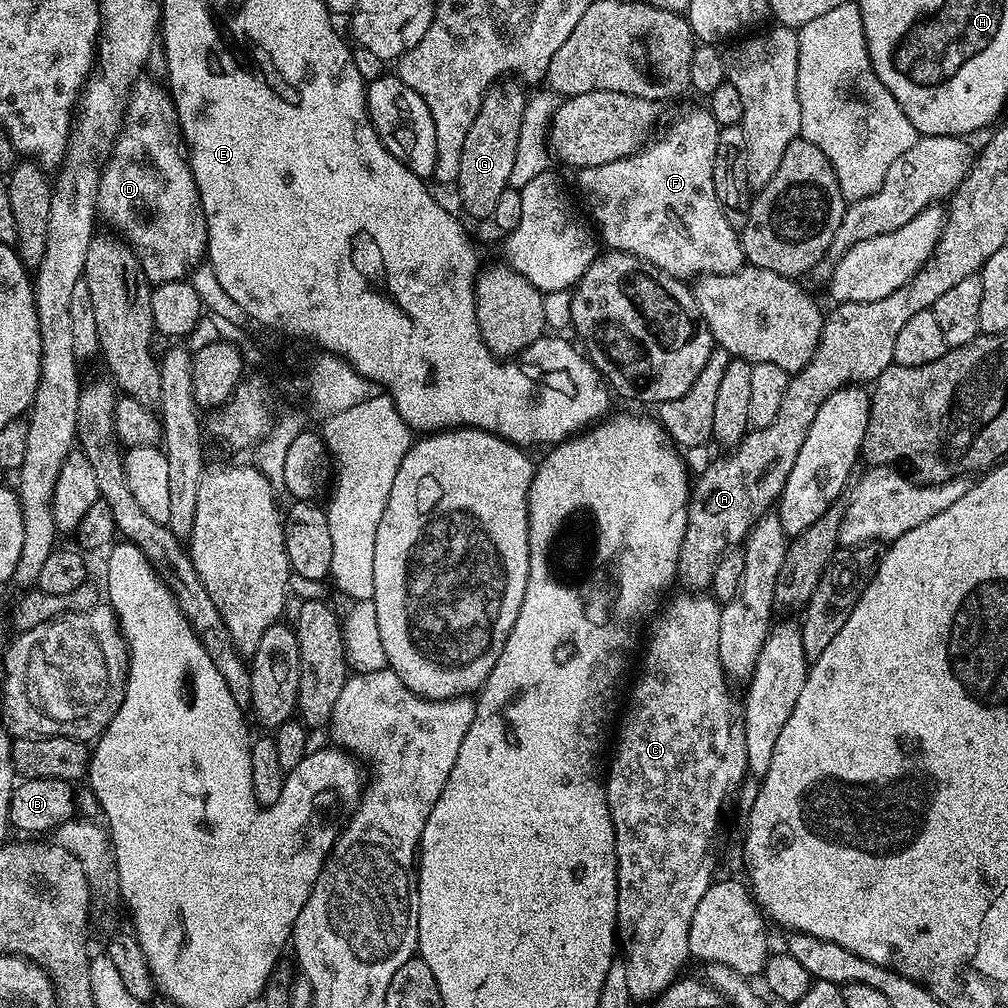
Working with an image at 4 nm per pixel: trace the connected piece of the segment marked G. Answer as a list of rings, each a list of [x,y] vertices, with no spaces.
[[[504,78],[489,88],[488,93],[482,98],[482,106],[478,106],[478,114],[474,114],[470,134],[466,134],[466,143],[462,146],[462,163],[458,166],[454,191],[460,195],[461,206],[476,220],[487,221],[492,217],[499,195],[502,194],[502,190],[509,188],[510,170],[514,170],[514,154],[518,154],[518,134],[522,134],[522,114],[527,105],[525,85],[519,79]]]

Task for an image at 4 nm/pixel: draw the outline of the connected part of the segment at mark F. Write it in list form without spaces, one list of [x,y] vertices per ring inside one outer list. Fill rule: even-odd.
[[[700,106],[700,108],[694,109],[693,112],[688,112],[685,116],[678,117],[657,140],[649,139],[646,146],[641,148],[640,151],[635,152],[633,156],[627,156],[614,162],[606,162],[602,166],[582,168],[575,173],[576,184],[580,187],[581,197],[579,196],[579,199],[581,201],[584,199],[585,202],[588,203],[588,208],[592,211],[592,216],[590,215],[591,223],[598,233],[599,239],[603,241],[603,243],[605,240],[605,242],[608,243],[607,247],[611,249],[611,251],[625,252],[631,256],[637,256],[646,262],[650,262],[654,266],[658,266],[663,272],[668,272],[672,276],[681,278],[730,274],[731,272],[736,272],[739,268],[745,267],[744,251],[740,245],[737,229],[735,227],[732,229],[731,222],[724,217],[724,215],[726,215],[725,209],[722,207],[718,197],[716,197],[716,191],[714,190],[714,158],[718,150],[718,134],[720,133],[720,129],[720,124],[714,122],[714,118],[708,112],[707,107]]]

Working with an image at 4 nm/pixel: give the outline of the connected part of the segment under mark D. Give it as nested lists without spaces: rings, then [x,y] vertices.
[[[141,78],[132,89],[126,123],[100,174],[96,210],[103,223],[105,220],[113,224],[117,228],[113,229],[135,252],[153,286],[185,279],[205,259],[208,227],[198,186],[182,147],[180,123],[176,121],[171,95],[155,79]]]

